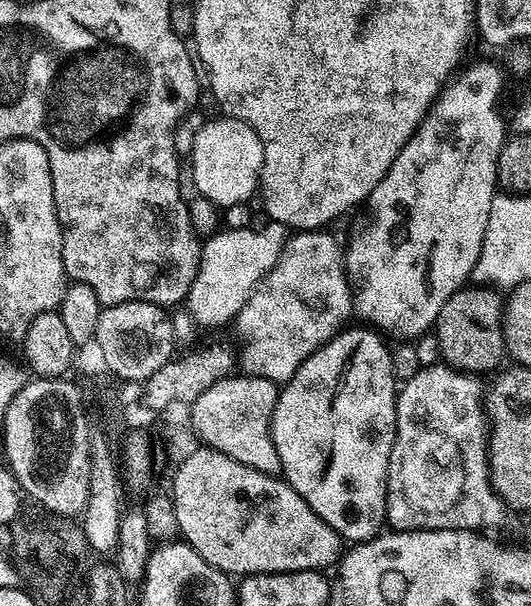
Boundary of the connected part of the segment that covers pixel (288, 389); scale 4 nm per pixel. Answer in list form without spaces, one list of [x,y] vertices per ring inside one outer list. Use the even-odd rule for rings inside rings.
[[[361,328],[365,330],[342,329],[341,333],[335,335],[327,345],[319,347],[309,359],[301,365],[291,376],[289,382],[280,387],[275,412],[273,413],[273,423],[271,432],[273,433],[273,443],[275,452],[279,452],[279,464],[281,474],[303,500],[323,521],[331,527],[334,532],[341,535],[346,543],[356,544],[366,542],[382,533],[387,522],[387,499],[389,497],[389,461],[391,460],[391,448],[395,444],[395,432],[397,431],[397,395],[399,393],[399,383],[397,377],[393,375],[391,360],[393,359],[390,347],[385,347],[386,339],[378,331],[372,328]]]

